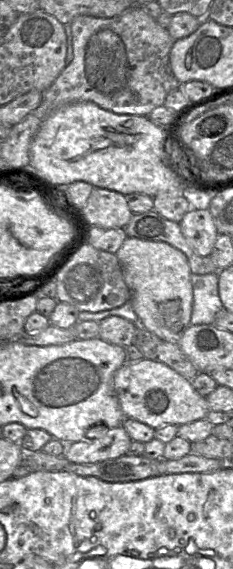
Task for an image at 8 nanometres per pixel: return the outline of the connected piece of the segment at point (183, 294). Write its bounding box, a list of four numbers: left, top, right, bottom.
[116,237,193,344]

